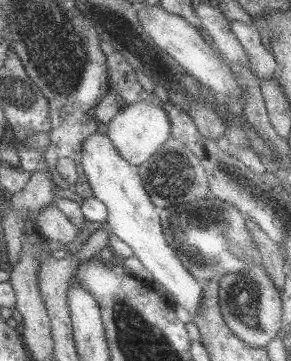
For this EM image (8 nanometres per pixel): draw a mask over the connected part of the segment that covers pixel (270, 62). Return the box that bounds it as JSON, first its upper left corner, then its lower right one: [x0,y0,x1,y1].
[229,21,275,81]

